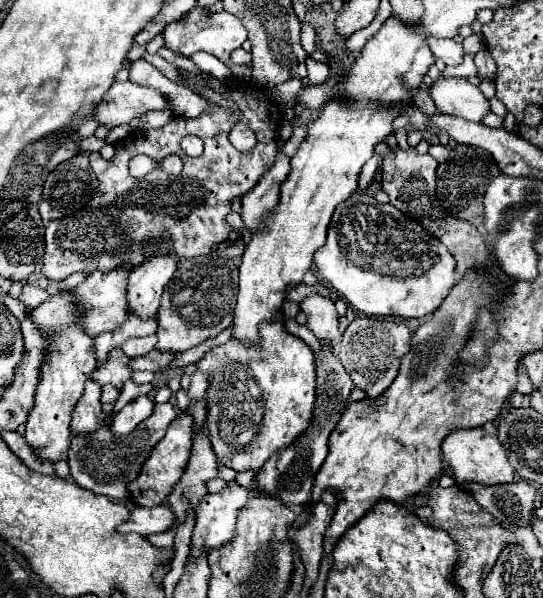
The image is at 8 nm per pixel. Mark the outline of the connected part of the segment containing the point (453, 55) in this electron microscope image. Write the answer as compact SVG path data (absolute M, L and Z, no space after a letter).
M429 37L429 47L431 47L433 55L437 59L445 61L447 65L463 63L463 57L465 57L463 45L455 43L453 39L435 39L435 37Z

